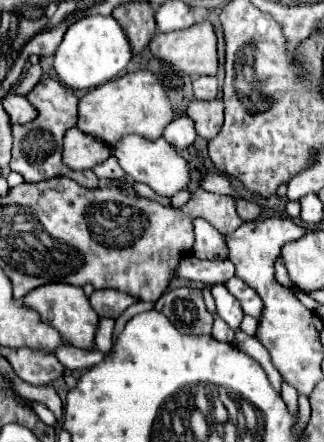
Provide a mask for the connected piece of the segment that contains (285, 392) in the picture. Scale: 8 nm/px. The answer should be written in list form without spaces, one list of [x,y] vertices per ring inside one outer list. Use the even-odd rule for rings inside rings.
[[[282,380],[282,390],[280,390],[280,394],[282,394],[282,400],[288,404],[290,410],[296,410],[296,408],[298,408],[298,392],[296,392],[294,386],[288,386],[288,384]]]

